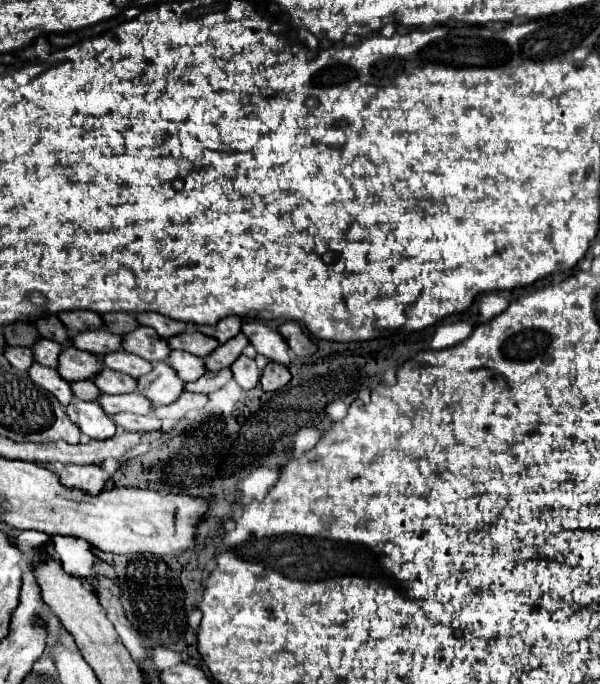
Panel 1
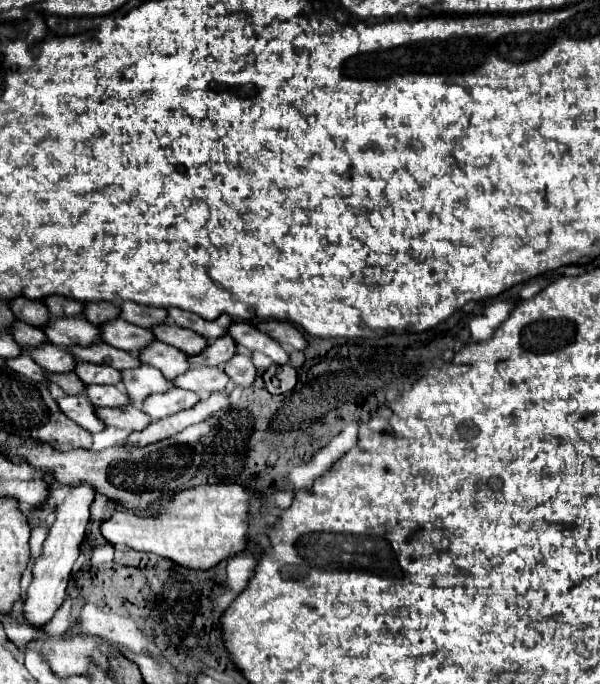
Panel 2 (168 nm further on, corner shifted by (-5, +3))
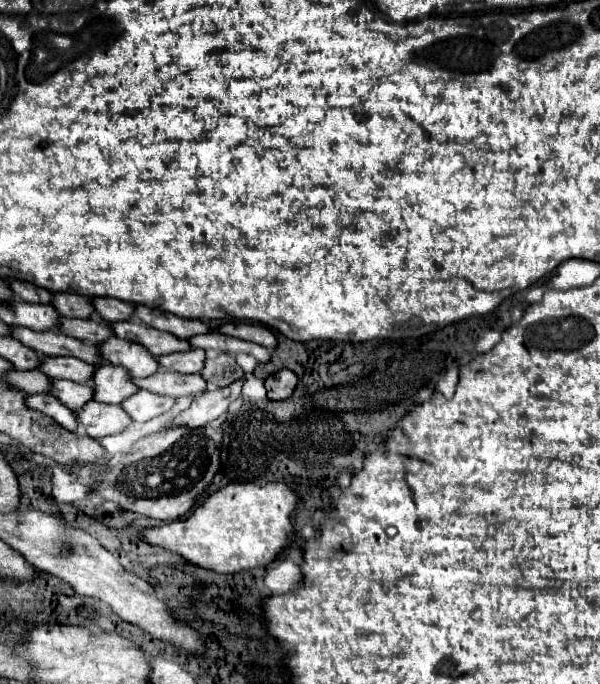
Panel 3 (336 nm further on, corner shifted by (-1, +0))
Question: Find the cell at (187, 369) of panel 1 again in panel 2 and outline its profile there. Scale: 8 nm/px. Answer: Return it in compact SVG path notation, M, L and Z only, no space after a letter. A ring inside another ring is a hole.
M153 342L139 352L139 358L149 366L159 368L169 380L175 380L179 374L183 374L183 370L189 368L187 354L175 350L175 346L167 346L165 342Z

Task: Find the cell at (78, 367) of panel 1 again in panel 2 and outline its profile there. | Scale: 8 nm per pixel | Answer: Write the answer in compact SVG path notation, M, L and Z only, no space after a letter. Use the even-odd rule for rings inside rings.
M47 342L47 346L39 346L39 348L27 350L27 352L47 372L57 372L57 374L59 372L73 372L75 364L77 364L77 360L71 358L71 352L67 348L59 348L49 342Z

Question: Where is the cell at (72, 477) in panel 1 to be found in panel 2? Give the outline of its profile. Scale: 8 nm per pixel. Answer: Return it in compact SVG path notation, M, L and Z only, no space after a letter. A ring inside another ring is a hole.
M79 484L79 486L71 486L65 502L55 508L55 522L51 524L49 536L43 542L41 556L37 556L33 562L33 568L31 568L33 578L25 598L25 620L37 630L43 630L51 622L51 618L55 616L55 612L61 608L65 600L67 580L69 580L73 562L77 560L81 540L85 536L85 526L89 522L89 510L93 500L95 500L95 490L91 490L91 486L87 484Z

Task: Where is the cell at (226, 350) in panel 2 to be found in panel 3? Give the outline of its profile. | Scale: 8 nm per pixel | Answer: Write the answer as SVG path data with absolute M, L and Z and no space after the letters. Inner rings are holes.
M191 349L183 353L169 353L157 357L157 363L163 369L173 369L177 373L199 373L203 369L205 351L203 349Z

